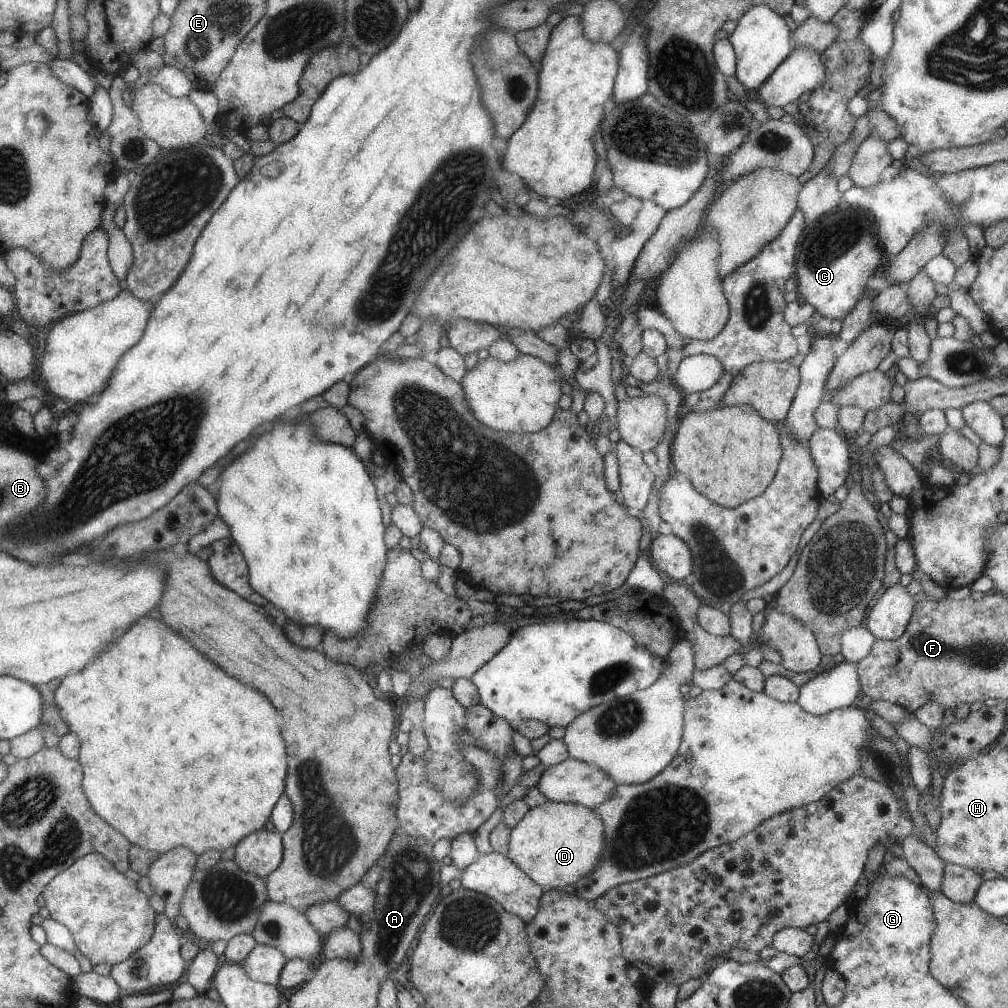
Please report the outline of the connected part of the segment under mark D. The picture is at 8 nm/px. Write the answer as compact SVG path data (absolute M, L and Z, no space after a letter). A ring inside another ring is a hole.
M546 801L543 805L529 807L523 818L511 828L504 856L544 890L559 890L588 876L596 868L604 842L603 823L591 809L572 803Z

